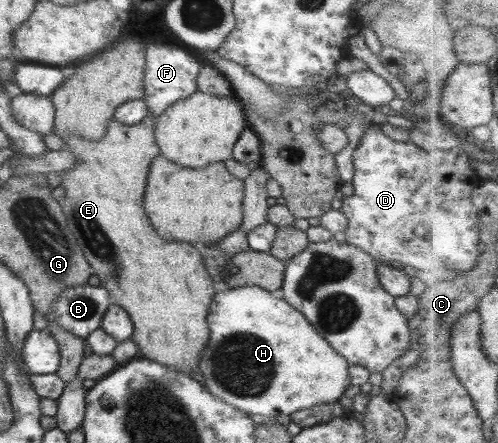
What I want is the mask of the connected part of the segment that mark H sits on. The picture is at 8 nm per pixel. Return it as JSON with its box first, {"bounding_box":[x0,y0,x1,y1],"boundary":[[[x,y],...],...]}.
{"bounding_box":[199,285,350,419],"boundary":[[[243,285],[243,287],[235,287],[235,289],[227,289],[227,291],[214,293],[207,307],[207,328],[209,328],[209,336],[205,348],[200,352],[199,371],[201,371],[201,381],[203,388],[210,395],[217,397],[223,403],[231,405],[234,409],[244,412],[247,415],[261,415],[266,418],[275,419],[278,415],[291,416],[291,413],[314,407],[318,404],[329,404],[339,401],[344,395],[343,392],[350,386],[348,379],[348,364],[340,357],[313,329],[313,326],[307,322],[305,316],[299,313],[299,310],[293,309],[278,293],[268,292],[267,290],[257,287],[257,285]]]}

